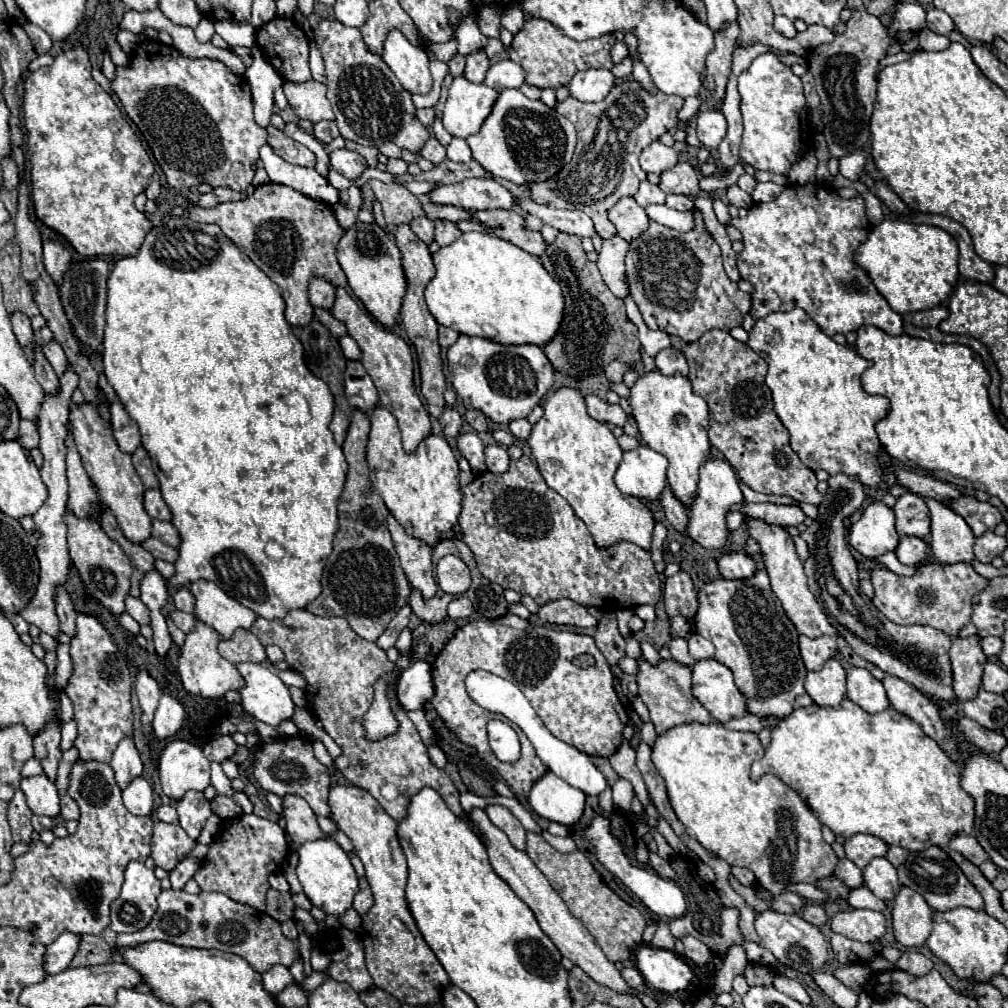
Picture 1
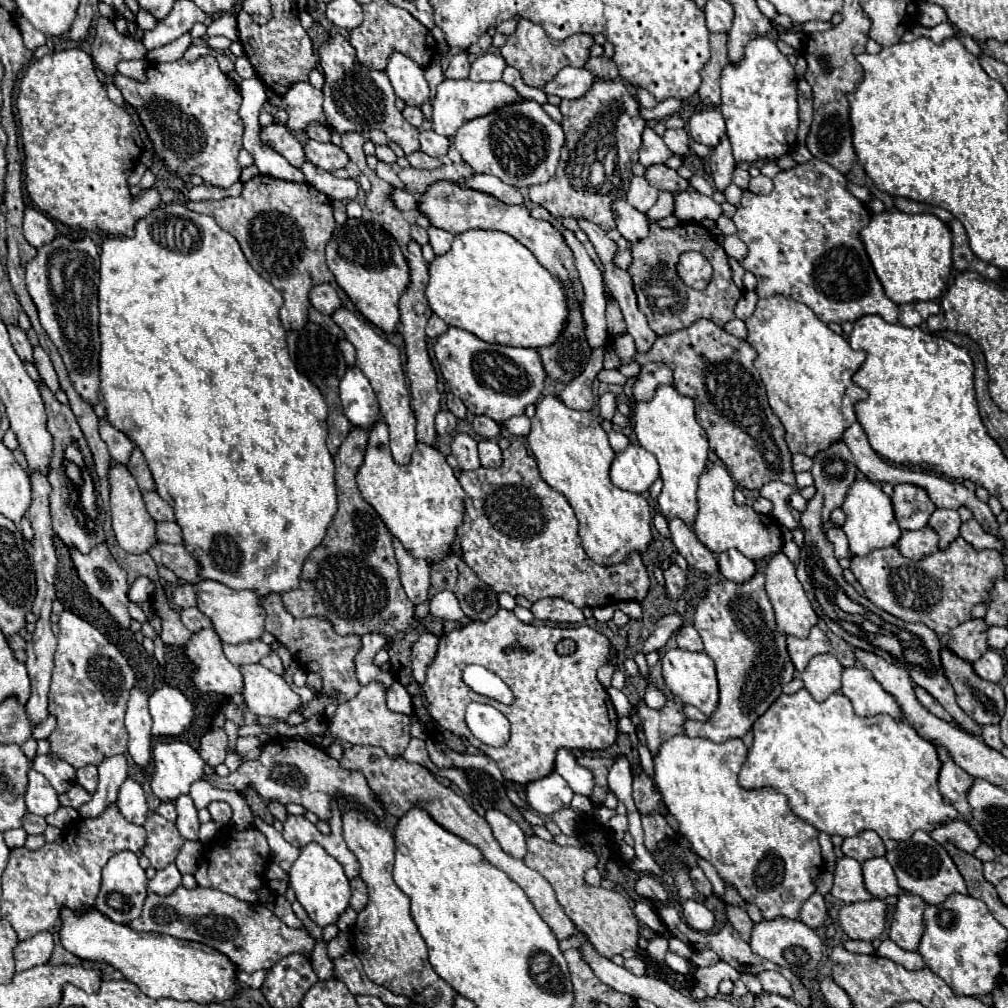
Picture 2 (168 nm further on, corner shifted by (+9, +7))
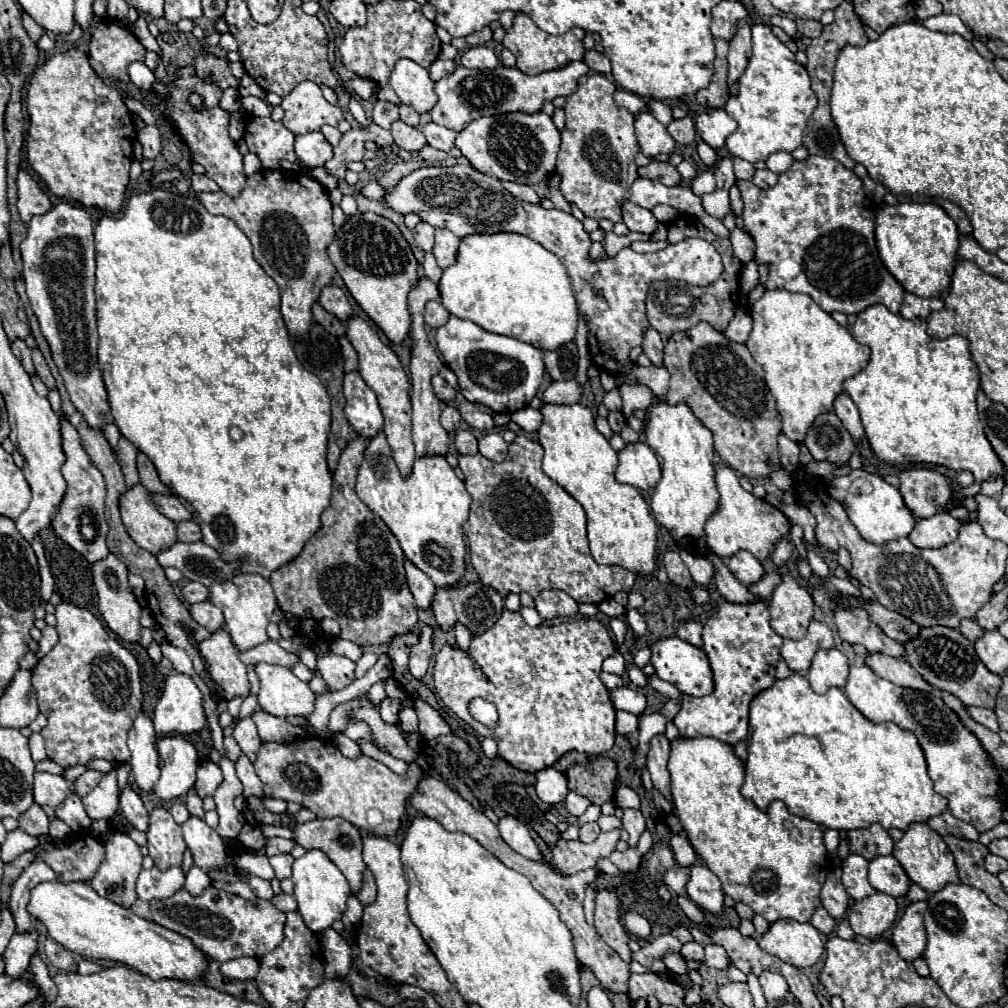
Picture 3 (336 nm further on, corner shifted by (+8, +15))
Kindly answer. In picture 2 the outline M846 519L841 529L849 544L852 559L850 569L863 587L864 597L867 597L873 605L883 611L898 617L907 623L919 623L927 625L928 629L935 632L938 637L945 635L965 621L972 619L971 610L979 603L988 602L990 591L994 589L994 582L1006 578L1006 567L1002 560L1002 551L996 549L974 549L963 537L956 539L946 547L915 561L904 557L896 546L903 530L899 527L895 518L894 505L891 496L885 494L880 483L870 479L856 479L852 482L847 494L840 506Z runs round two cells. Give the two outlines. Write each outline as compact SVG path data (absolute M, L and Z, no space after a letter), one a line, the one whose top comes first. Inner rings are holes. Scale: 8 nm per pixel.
M866 478L856 479L847 489L840 509L846 515L841 529L844 531L852 556L864 556L876 549L892 547L902 537L903 530L895 518L891 496L883 492L880 483Z
M963 537L956 539L946 547L915 561L904 557L898 546L876 549L864 556L852 556L850 569L863 587L864 597L883 611L898 617L907 623L927 625L938 637L945 635L965 621L972 619L971 610L979 603L988 602L994 582L1006 578L1006 567L1002 560L1002 551L996 549L974 549Z

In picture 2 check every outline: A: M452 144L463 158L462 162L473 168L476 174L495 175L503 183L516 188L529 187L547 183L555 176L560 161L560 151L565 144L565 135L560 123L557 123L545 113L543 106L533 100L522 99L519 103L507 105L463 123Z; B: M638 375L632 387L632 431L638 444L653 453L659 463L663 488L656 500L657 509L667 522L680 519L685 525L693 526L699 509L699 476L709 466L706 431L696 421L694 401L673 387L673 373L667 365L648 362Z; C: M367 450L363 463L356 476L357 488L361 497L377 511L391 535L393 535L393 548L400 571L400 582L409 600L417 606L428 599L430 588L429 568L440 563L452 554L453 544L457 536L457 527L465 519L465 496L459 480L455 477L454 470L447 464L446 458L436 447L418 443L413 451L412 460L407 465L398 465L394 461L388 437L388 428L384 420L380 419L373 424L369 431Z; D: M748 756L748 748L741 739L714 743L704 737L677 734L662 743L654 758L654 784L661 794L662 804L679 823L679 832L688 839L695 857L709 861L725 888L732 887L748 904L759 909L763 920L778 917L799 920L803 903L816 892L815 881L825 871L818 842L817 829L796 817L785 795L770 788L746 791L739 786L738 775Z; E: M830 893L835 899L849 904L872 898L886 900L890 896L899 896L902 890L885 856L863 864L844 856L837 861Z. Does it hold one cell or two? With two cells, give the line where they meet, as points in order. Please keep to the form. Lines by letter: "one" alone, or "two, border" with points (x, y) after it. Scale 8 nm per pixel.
A: one
B: two, border (671, 384), (662, 384), (648, 400), (633, 402)
C: two, border (393, 538), (396, 538), (410, 554), (424, 560), (429, 566)
D: one
E: two, border (862, 864), (863, 884), (872, 897)

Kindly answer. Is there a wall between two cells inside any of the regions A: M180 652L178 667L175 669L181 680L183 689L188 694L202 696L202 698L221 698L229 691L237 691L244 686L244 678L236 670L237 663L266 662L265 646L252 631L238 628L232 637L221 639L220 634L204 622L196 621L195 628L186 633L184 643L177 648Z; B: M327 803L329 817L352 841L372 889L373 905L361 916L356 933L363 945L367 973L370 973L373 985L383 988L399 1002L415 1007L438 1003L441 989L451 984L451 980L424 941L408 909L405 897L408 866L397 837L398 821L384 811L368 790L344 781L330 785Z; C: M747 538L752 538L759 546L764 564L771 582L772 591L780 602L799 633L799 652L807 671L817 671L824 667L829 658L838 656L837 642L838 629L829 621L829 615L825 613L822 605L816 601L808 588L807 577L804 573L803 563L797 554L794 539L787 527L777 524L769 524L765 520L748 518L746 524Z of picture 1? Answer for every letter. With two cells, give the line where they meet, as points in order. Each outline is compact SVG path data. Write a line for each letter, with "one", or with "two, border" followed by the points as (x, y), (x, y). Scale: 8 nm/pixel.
A: two, border (221, 639), (217, 643), (217, 651), (234, 665)
B: one
C: two, border (799, 635), (817, 637), (826, 634), (834, 637)

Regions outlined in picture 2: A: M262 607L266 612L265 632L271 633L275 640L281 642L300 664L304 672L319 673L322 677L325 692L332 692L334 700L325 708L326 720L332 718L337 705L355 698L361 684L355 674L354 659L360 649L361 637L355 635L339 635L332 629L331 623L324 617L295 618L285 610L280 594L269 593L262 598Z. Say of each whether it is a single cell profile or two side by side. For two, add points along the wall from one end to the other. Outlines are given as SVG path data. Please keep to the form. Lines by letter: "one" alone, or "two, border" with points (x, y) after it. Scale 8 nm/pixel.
A: one

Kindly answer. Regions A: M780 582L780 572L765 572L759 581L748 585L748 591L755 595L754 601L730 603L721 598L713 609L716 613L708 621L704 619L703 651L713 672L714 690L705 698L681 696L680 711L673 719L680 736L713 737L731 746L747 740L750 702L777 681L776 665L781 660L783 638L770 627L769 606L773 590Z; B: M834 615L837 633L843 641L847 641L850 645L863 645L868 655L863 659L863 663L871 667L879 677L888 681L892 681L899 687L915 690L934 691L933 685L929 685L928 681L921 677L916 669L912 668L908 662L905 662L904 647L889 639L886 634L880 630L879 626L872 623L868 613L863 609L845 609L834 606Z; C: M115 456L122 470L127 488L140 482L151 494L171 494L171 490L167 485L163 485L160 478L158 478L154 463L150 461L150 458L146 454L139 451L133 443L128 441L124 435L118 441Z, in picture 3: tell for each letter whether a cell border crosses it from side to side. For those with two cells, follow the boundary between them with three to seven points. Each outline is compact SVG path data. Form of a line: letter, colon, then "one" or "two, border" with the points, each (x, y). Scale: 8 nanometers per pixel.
A: one
B: two, border (868, 654), (879, 652), (904, 660)
C: two, border (139, 451), (136, 454), (135, 463), (139, 481)

